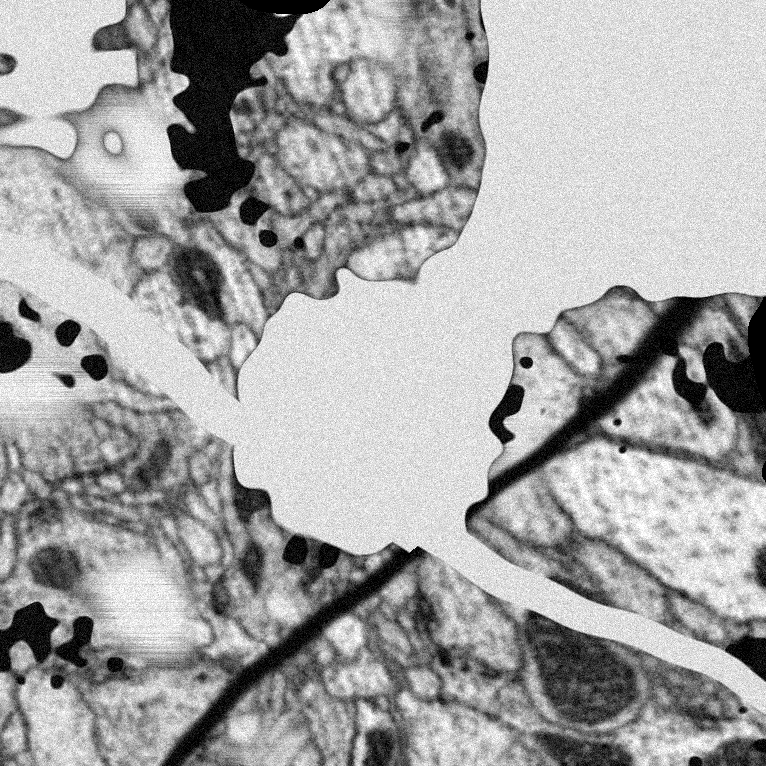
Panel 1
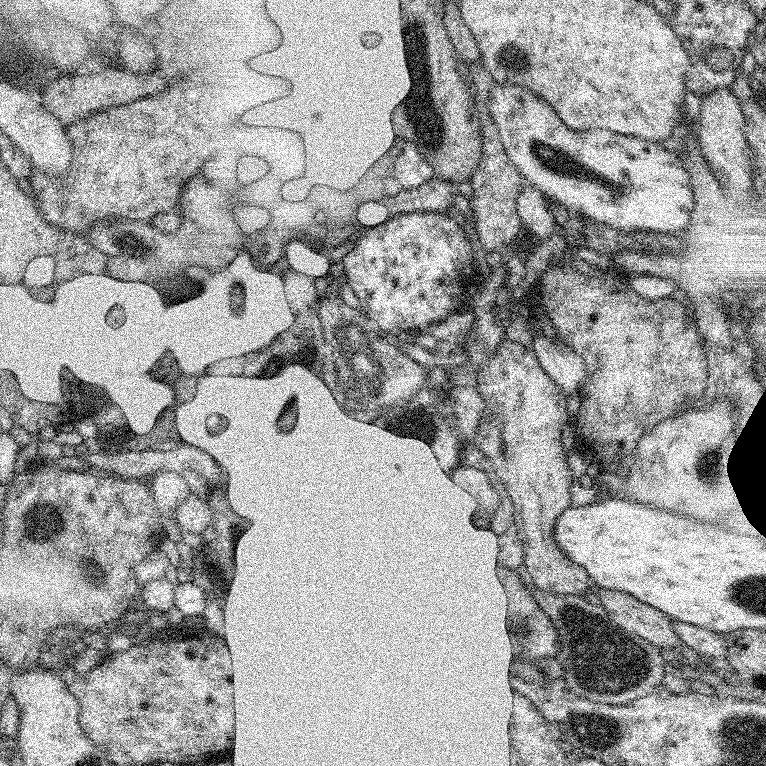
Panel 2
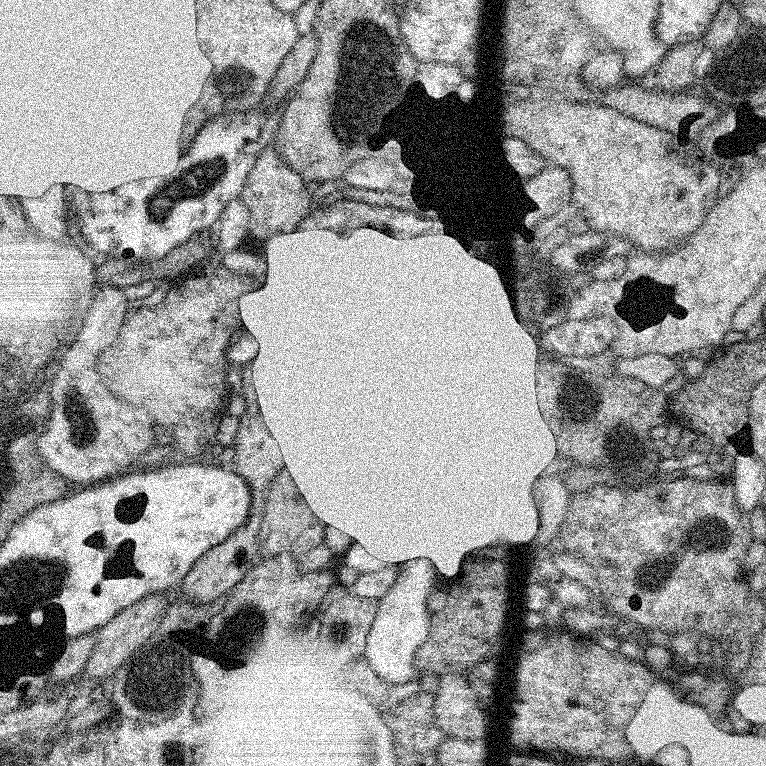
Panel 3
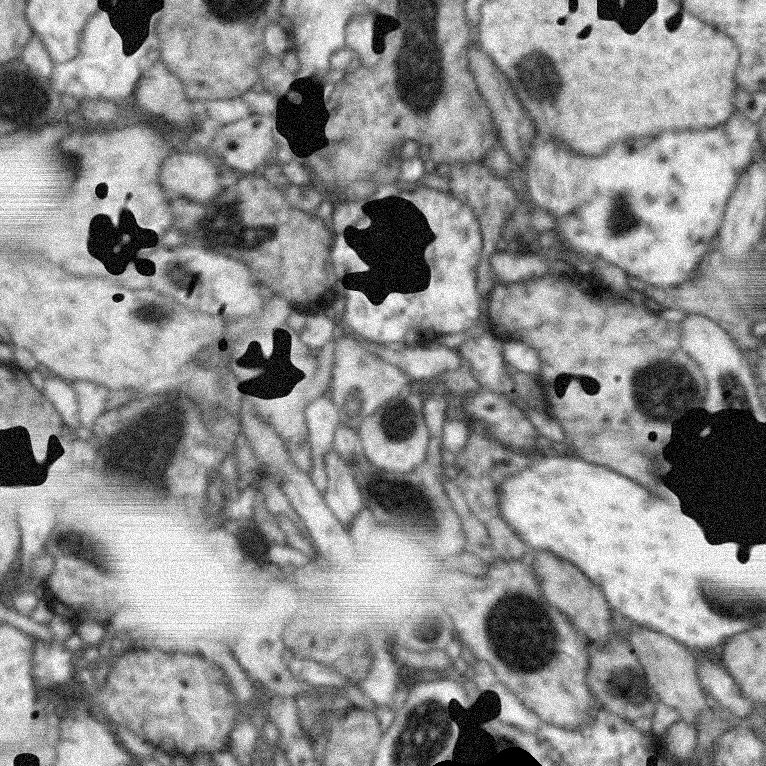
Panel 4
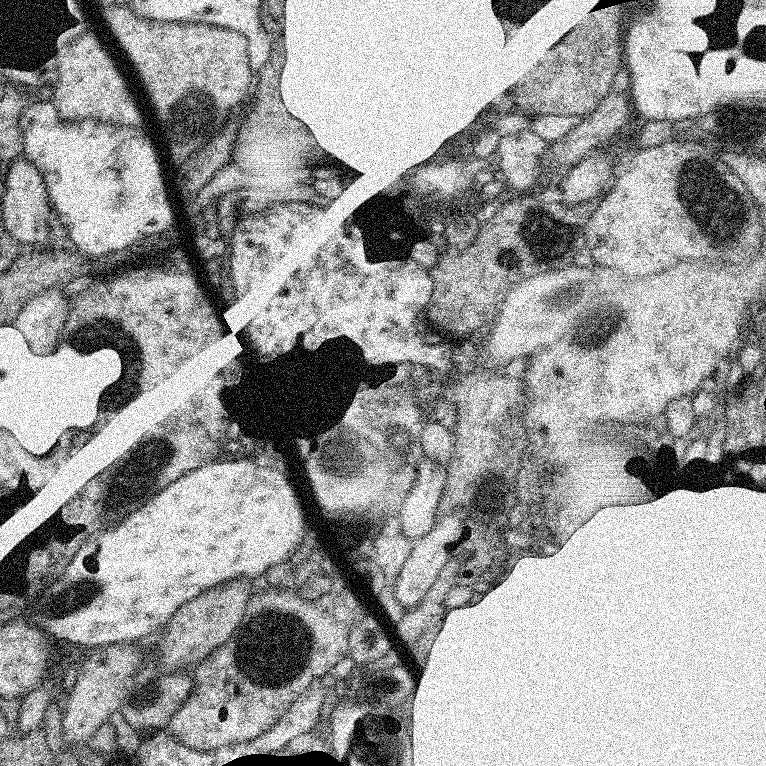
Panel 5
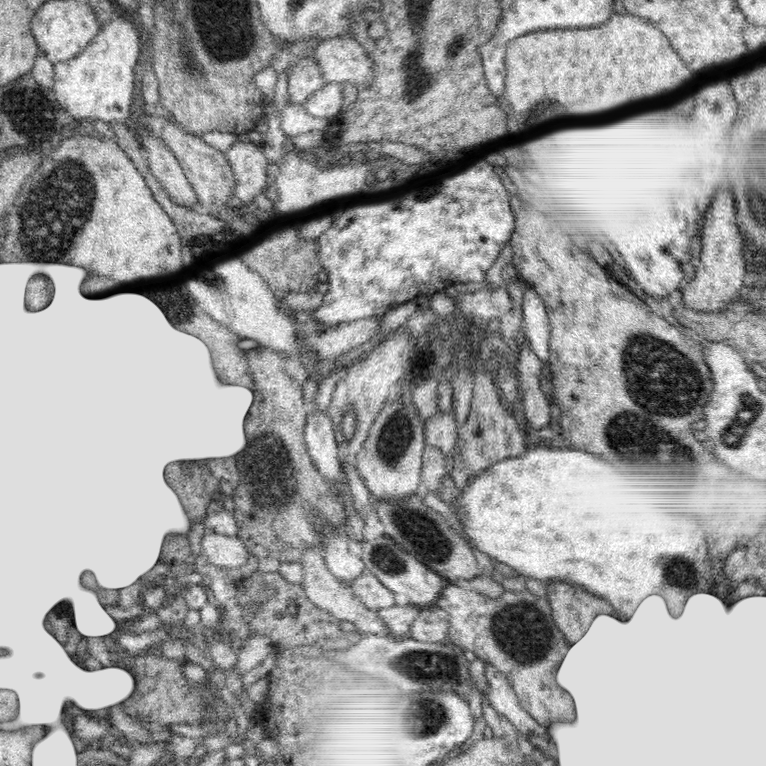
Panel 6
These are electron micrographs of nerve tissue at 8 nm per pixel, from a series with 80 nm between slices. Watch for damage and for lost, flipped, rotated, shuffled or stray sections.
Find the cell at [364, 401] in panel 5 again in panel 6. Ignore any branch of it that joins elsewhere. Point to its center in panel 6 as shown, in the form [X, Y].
[355, 405]

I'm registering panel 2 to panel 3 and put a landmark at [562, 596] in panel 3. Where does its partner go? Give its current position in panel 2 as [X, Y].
[170, 598]

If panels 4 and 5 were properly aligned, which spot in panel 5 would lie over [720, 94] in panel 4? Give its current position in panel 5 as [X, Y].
[75, 83]

